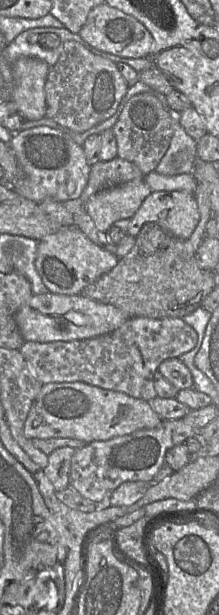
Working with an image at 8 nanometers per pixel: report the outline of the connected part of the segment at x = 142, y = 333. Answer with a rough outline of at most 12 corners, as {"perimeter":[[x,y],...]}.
{"perimeter":[[130,317],[104,335],[25,341],[42,384],[150,401],[166,359],[196,346],[182,318]]}

